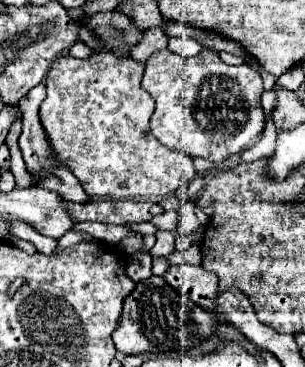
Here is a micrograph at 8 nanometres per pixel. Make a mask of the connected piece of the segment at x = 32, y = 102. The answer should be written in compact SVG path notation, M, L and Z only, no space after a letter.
M37 84L35 88L31 88L31 92L27 92L27 96L23 96L23 100L19 100L19 108L21 108L21 116L23 116L23 132L19 136L19 148L23 152L27 170L29 170L29 174L35 176L35 182L41 188L59 192L69 202L87 202L89 196L83 192L79 180L73 176L71 170L65 168L65 164L61 164L55 158L55 148L51 148L51 144L47 142L47 134L43 132L43 124L39 120L39 108L43 100L45 100L45 84Z

